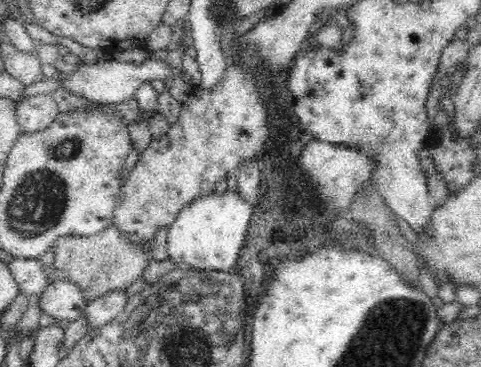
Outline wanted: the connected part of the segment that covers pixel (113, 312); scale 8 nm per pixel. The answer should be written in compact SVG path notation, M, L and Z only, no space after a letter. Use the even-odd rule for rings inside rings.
M111 290L111 292L103 294L101 298L88 302L84 316L89 330L106 326L108 322L117 318L123 312L129 298L127 295L128 292L125 290Z

